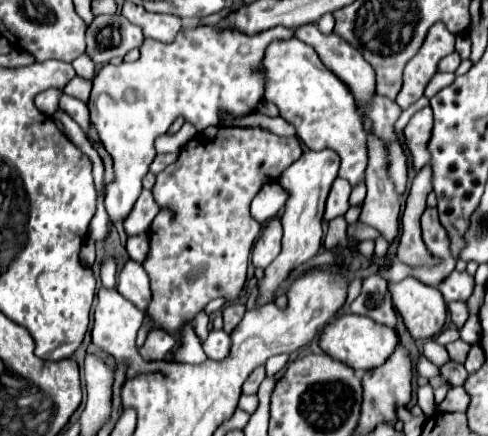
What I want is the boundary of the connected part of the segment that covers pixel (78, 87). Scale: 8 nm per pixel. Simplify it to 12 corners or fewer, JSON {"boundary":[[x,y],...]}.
{"boundary":[[75,76],[63,89],[88,103],[92,81]]}

